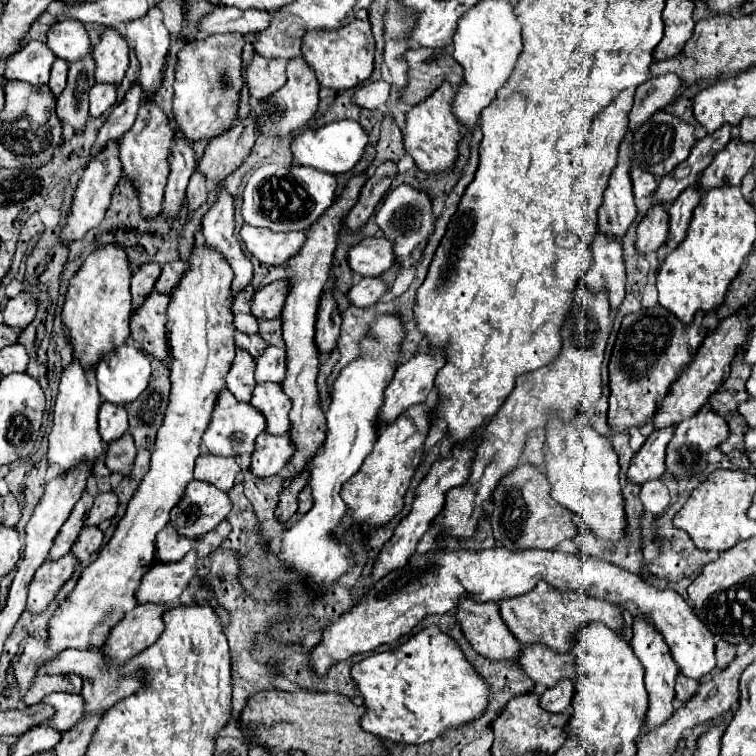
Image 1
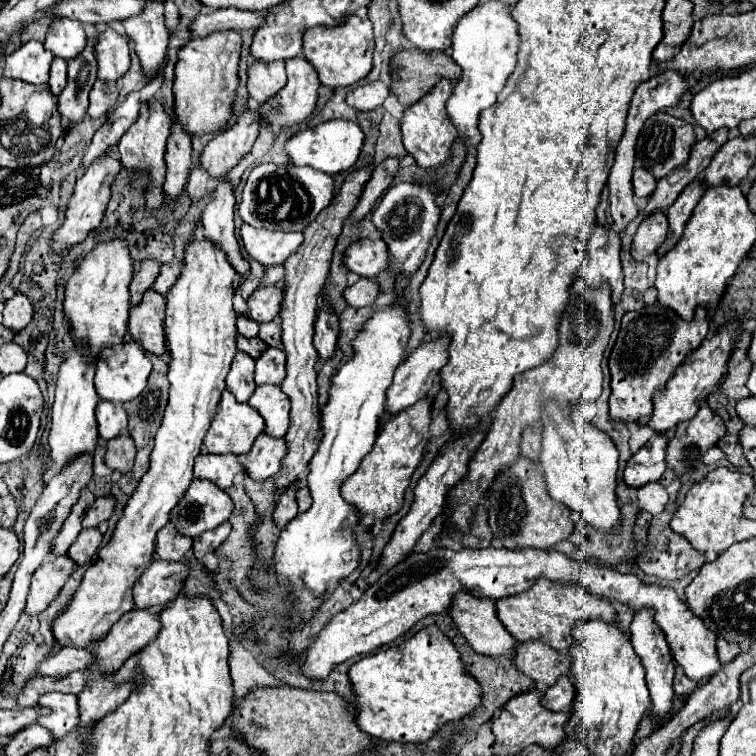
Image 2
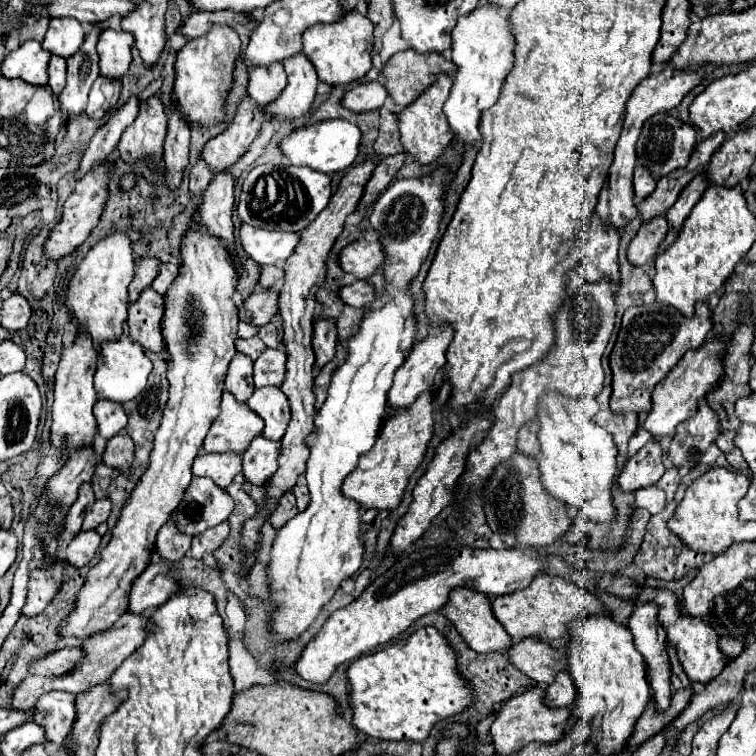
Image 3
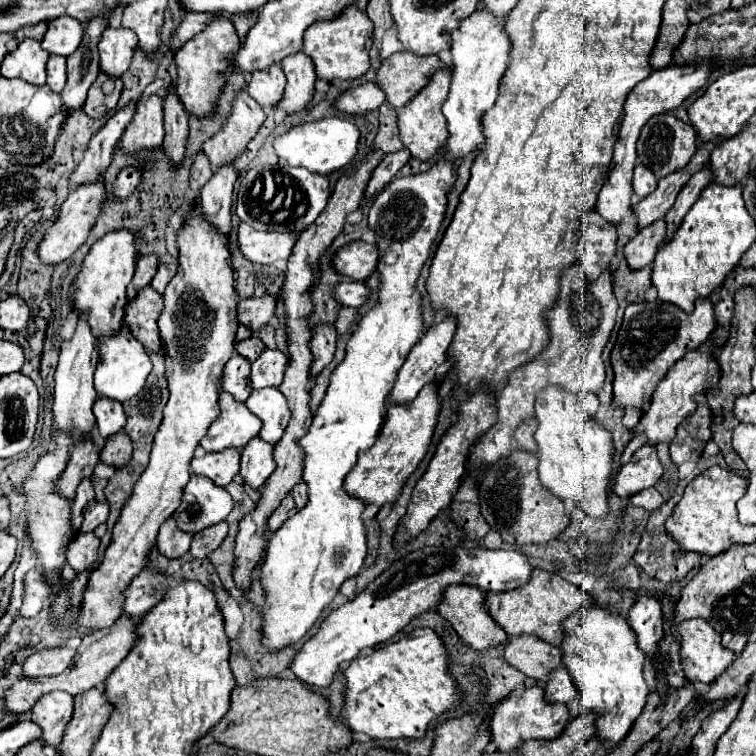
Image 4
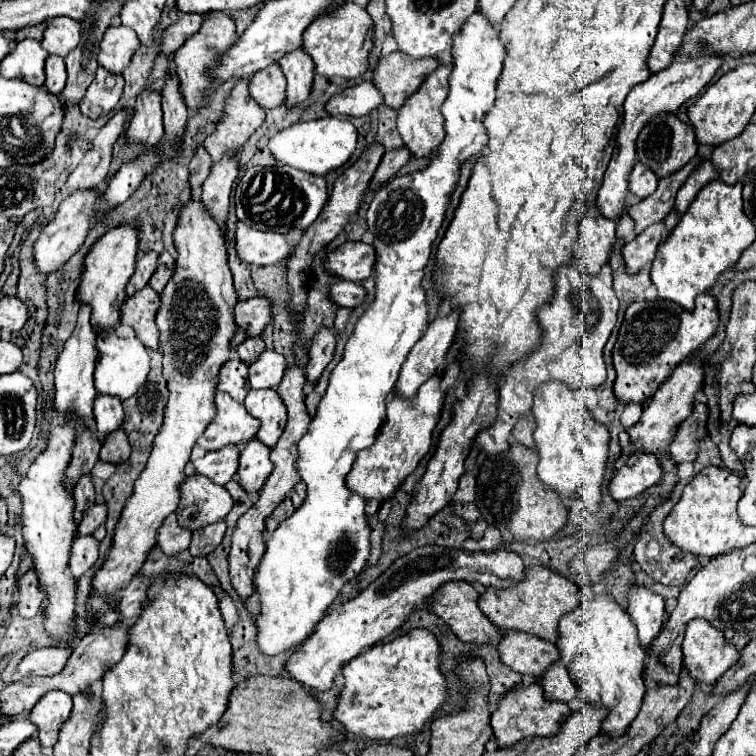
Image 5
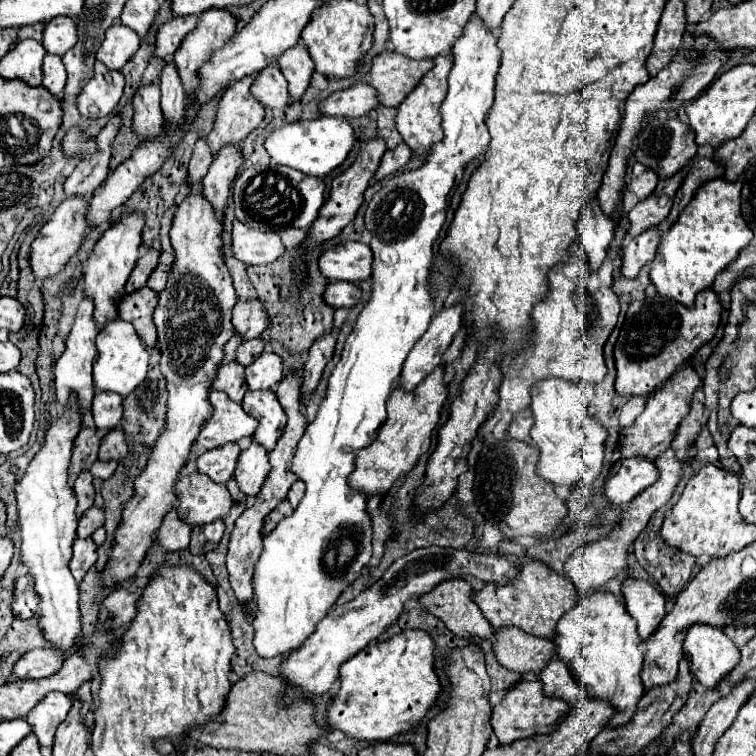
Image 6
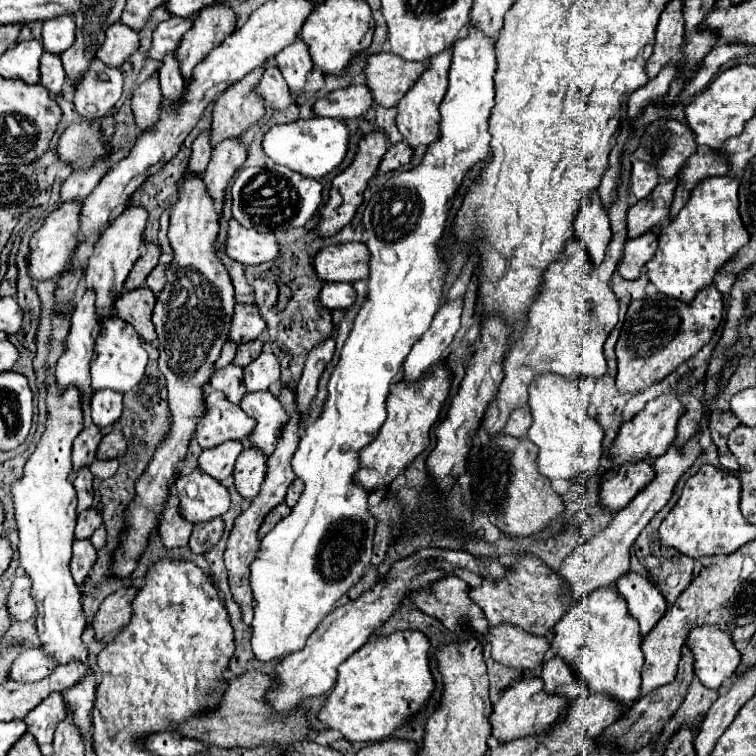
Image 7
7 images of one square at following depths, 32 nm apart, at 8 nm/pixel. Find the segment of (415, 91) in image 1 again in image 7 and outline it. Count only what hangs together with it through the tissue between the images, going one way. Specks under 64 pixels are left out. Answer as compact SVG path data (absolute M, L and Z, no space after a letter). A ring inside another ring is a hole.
M380 52L368 58L366 84L374 92L376 104L390 108L402 100L428 66L428 62L408 62L392 52Z

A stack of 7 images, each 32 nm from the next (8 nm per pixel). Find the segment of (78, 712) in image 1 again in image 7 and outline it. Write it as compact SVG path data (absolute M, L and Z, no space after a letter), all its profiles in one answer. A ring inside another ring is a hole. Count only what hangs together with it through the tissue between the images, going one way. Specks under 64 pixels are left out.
M54 692L48 698L44 698L34 710L28 712L24 722L28 724L28 730L36 736L40 746L52 744L54 730L66 718L66 710L68 706L64 696L60 692Z

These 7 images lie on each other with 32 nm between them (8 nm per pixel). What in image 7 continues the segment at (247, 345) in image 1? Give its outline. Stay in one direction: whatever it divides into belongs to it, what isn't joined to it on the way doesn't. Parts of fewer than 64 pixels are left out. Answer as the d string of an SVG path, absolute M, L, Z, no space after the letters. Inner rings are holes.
M260 338L250 340L250 342L242 342L242 344L238 346L238 350L236 350L234 364L238 364L238 366L248 366L250 362L254 362L254 360L260 356L262 348L264 348L264 342L262 342Z

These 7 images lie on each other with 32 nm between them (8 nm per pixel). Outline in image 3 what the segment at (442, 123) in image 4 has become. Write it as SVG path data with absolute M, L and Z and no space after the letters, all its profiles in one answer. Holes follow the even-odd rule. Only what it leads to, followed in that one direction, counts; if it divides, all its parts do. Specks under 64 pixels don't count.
M442 74L438 76L438 80L434 82L432 88L428 88L418 100L414 100L414 104L406 106L400 112L400 134L402 134L402 144L406 148L408 154L412 154L422 166L428 166L432 162L436 162L440 156L444 156L444 150L450 146L452 142L452 128L446 120L444 114L444 102L450 96L450 88L452 88L452 78Z

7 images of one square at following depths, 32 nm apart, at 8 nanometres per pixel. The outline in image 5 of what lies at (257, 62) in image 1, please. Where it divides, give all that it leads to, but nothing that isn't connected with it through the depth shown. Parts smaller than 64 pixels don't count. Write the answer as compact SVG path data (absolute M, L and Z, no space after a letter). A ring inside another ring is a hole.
M272 64L270 68L256 72L250 78L250 96L258 100L262 108L276 108L282 106L286 98L286 78L280 64Z

